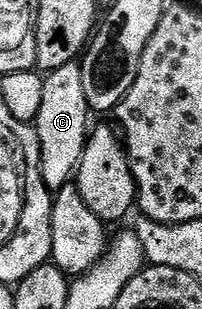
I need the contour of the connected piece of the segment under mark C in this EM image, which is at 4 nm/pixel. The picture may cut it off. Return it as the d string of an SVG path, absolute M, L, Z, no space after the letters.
M79 64L58 67L44 77L42 107L34 122L40 144L40 174L50 191L66 187L75 178L82 163L82 151L90 132L90 110L86 103L86 91L82 87L82 71Z

